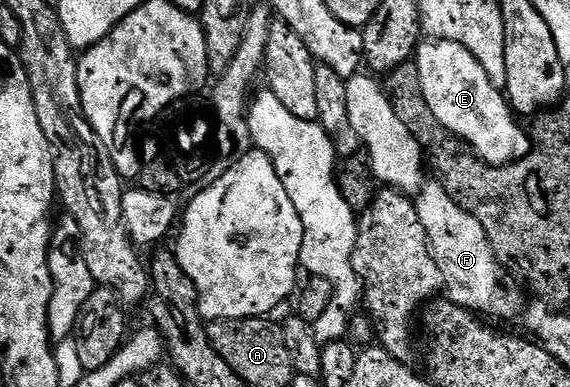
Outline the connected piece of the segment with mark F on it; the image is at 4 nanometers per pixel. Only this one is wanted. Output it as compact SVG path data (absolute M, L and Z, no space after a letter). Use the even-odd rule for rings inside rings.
M435 181L421 182L419 191L415 192L414 202L418 221L422 221L422 229L426 229L432 259L438 265L438 273L442 273L444 278L443 290L446 292L447 298L451 299L453 303L457 303L458 306L465 307L467 311L479 313L481 316L497 315L500 319L518 318L524 311L524 299L514 288L504 284L504 279L500 276L501 260L497 259L492 252L492 246L482 225L478 225L478 221L474 221L474 217L470 217L470 213L466 213L466 209L459 207L450 197L450 193L446 193L446 189L442 189L440 184Z

